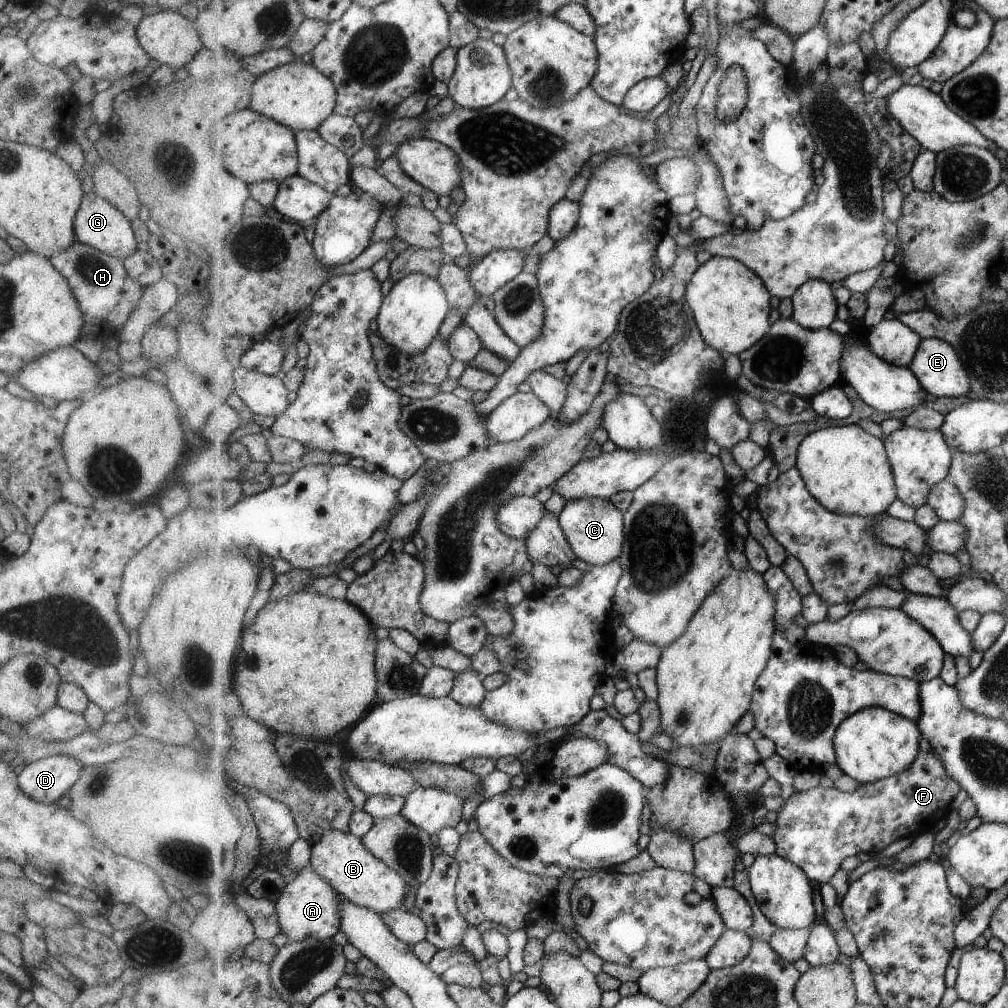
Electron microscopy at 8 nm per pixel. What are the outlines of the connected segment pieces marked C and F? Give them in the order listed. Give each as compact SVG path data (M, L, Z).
M585 497L566 501L559 518L579 559L598 567L619 561L626 541L624 512L619 510L610 499Z
M925 744L917 760L907 770L874 783L860 784L852 794L841 792L836 787L828 789L820 785L810 791L796 790L778 812L773 835L777 843L776 853L797 863L797 866L800 866L813 882L824 885L835 876L846 858L855 856L859 852L874 855L895 840L928 833L941 818L946 816L947 819L953 798L959 794L959 790L962 790L962 786L948 775L943 758L936 752Z

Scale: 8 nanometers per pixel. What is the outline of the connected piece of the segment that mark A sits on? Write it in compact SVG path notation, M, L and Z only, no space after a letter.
M309 863L284 888L282 897L276 902L282 932L289 938L289 941L333 938L337 932L341 931L340 906L343 901L347 899Z

